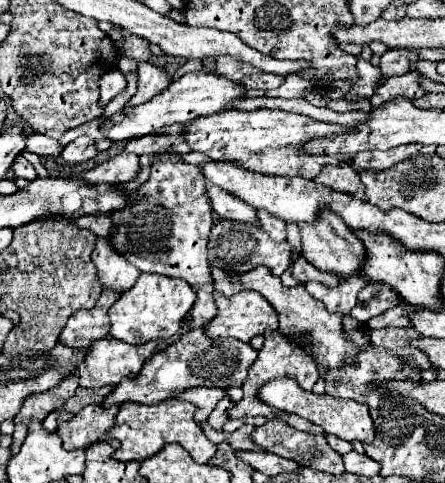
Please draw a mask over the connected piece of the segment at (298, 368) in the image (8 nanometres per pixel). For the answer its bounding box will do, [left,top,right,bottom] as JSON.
[229,330,319,418]

